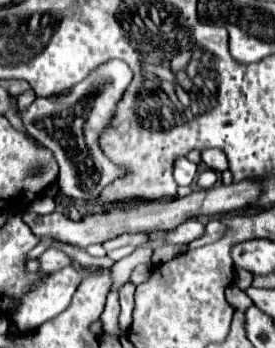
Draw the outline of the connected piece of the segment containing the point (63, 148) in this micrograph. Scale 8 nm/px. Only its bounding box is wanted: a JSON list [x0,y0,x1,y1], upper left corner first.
[20,59,132,201]

